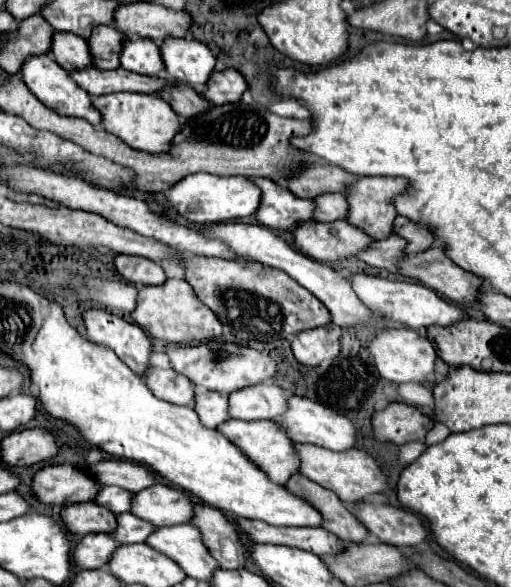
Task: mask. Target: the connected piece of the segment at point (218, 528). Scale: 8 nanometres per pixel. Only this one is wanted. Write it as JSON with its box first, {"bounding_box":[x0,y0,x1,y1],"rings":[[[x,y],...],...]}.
{"bounding_box":[190,503,246,569],"rings":[[[204,503],[194,505],[194,517],[190,523],[200,529],[202,541],[218,561],[222,569],[240,569],[246,561],[246,547],[240,543],[238,527],[226,519],[220,509],[212,509]]]}

